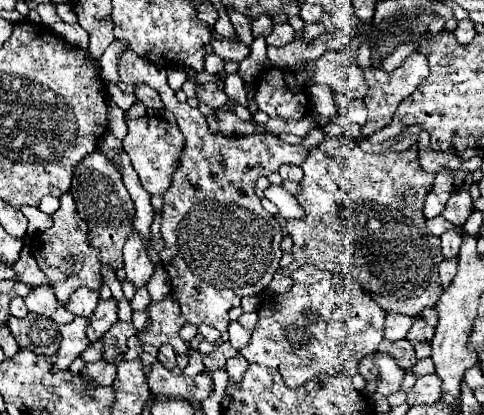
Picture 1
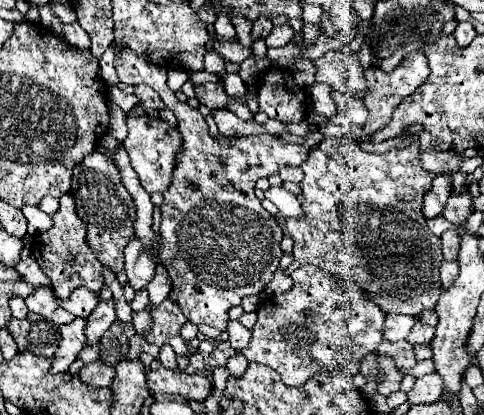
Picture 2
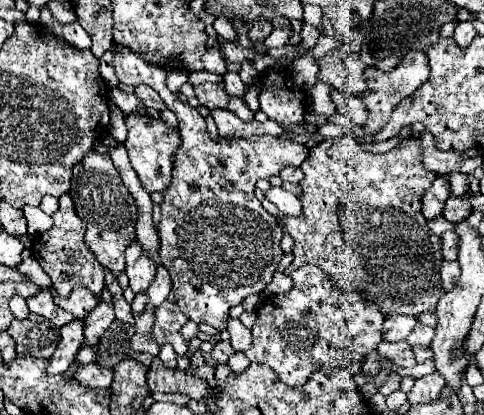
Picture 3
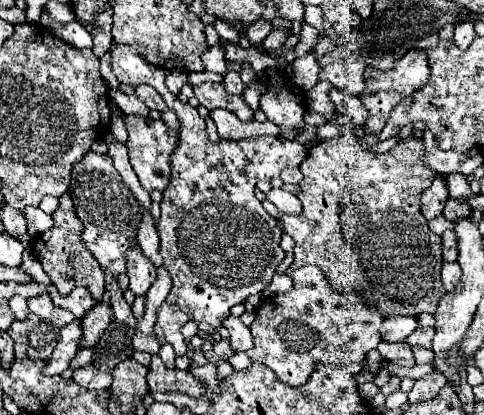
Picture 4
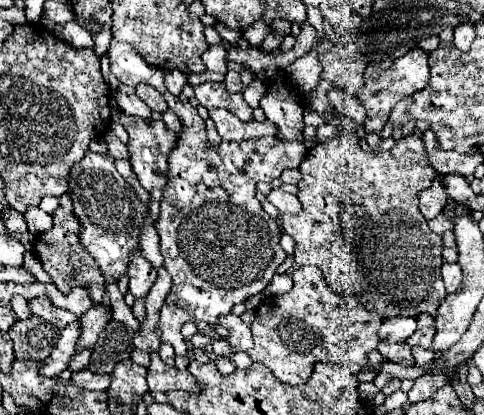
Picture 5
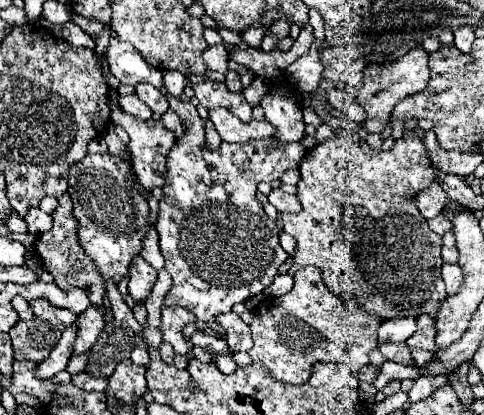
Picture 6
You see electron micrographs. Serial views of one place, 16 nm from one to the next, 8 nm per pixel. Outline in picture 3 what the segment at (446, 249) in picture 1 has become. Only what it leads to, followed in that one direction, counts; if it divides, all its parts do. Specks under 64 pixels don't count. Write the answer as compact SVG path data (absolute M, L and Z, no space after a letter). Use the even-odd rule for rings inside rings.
M448 230L442 234L442 254L444 260L456 260L458 256L458 240L456 240L456 232Z

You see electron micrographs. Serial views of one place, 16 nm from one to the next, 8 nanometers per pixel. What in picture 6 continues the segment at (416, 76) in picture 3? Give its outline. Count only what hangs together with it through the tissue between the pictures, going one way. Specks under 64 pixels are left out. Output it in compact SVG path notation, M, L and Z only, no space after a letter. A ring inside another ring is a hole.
M414 48L412 52L406 52L402 58L394 60L390 66L376 66L376 64L368 64L364 68L364 78L362 78L362 86L352 90L350 94L358 100L358 104L366 110L366 120L364 120L364 128L366 132L382 132L388 126L392 108L406 98L408 94L416 94L422 92L426 88L430 80L430 70L428 70L428 52L424 48Z

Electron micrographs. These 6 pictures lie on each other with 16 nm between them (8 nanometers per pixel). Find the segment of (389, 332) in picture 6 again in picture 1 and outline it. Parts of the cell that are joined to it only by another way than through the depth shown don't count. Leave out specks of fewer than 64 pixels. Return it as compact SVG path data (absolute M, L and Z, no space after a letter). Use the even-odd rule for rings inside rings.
M386 314L384 324L384 338L390 342L402 340L408 336L410 328L414 324L414 316L400 316L400 314Z

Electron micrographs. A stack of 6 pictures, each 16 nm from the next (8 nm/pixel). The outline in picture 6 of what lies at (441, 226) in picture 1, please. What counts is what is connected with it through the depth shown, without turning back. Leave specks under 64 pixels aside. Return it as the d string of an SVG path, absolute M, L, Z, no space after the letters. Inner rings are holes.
M440 214L440 216L436 216L436 218L432 218L432 220L428 220L428 226L436 232L436 234L444 234L444 232L448 232L448 230L452 230L452 224L448 224L448 220Z

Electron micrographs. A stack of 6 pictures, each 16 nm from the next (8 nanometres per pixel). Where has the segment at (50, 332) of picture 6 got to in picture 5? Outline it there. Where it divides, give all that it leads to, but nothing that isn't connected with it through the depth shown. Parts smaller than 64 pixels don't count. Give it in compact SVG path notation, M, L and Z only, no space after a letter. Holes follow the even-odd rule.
M32 316L28 320L18 320L12 326L10 338L14 342L16 360L46 360L60 338L60 330L38 316Z

